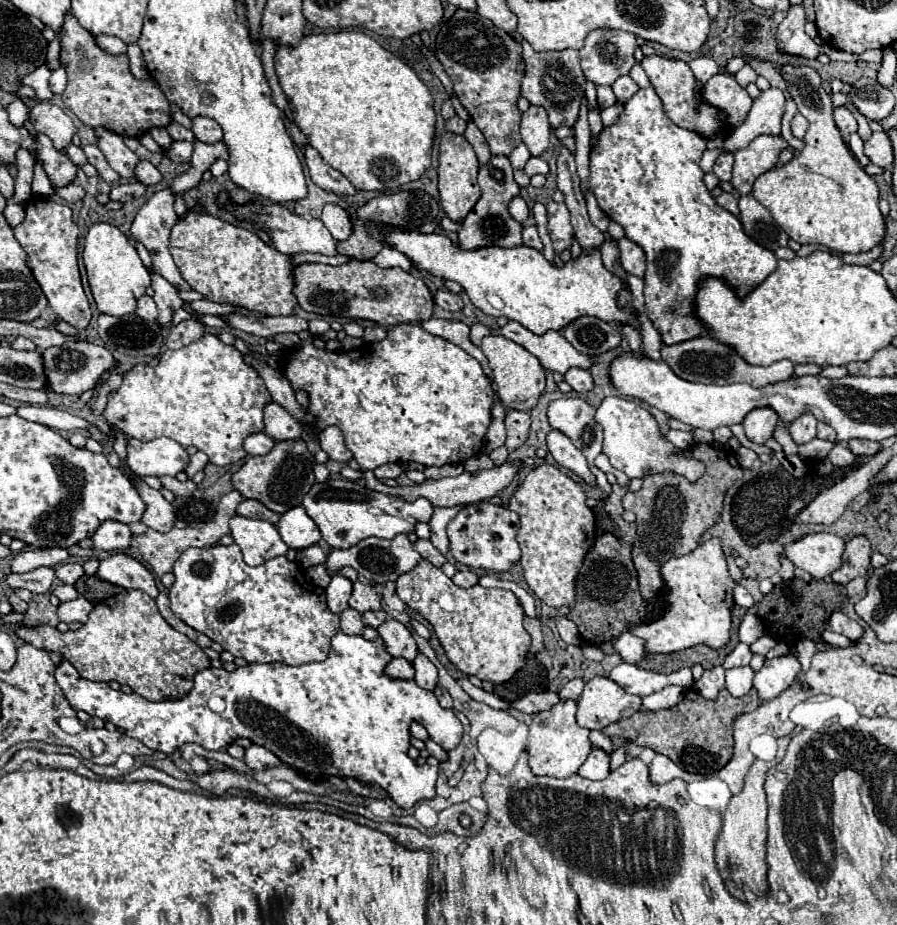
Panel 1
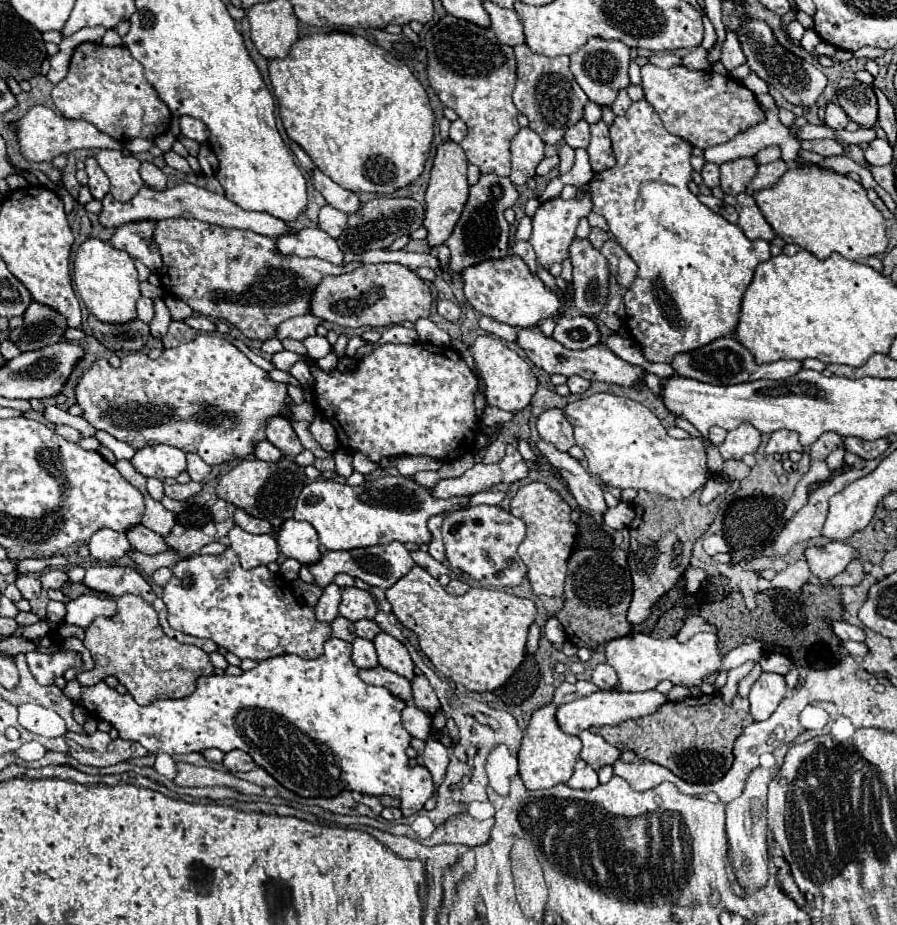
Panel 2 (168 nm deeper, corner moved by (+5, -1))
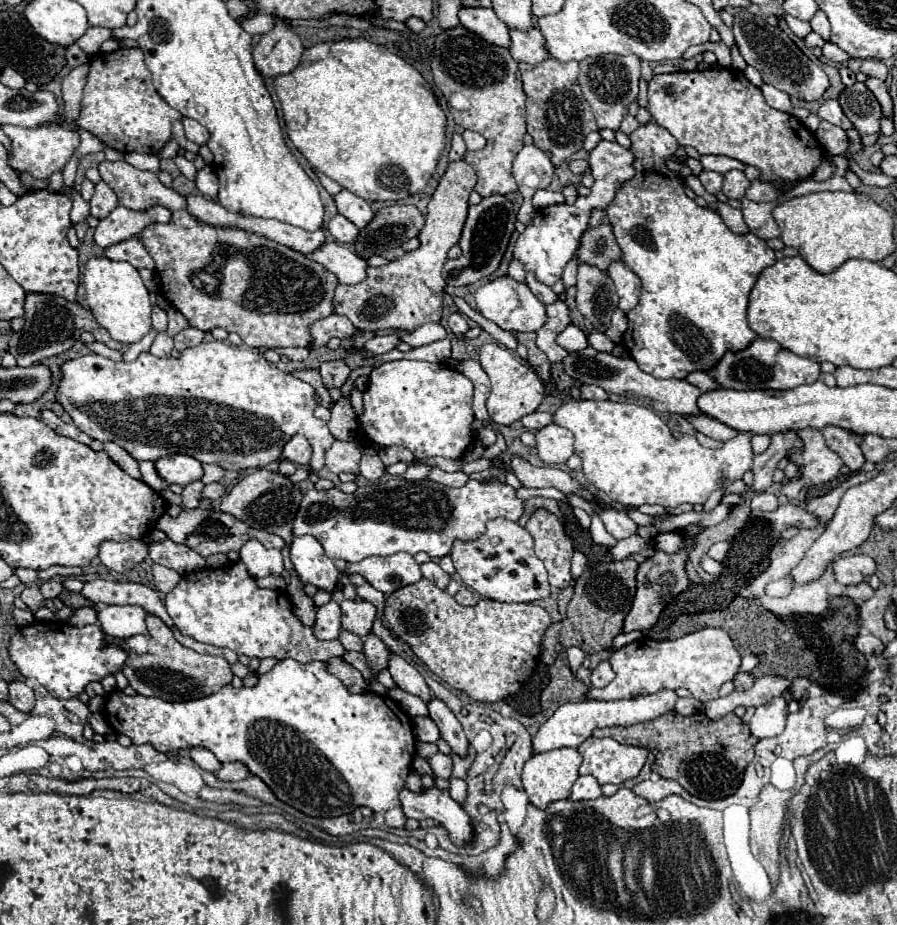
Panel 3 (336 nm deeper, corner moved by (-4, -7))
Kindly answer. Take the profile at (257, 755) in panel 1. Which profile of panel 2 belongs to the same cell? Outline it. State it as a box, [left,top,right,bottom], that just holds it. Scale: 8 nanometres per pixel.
[224,750,258,772]

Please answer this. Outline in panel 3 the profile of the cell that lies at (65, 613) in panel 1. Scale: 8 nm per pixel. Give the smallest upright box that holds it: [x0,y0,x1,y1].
[97,606,147,640]

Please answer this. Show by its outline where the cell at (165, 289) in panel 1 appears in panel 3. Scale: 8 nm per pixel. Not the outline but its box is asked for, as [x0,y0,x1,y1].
[149,332,173,358]

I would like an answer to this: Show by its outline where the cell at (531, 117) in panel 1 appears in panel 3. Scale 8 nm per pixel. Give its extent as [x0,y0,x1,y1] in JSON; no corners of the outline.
[513,144,555,202]

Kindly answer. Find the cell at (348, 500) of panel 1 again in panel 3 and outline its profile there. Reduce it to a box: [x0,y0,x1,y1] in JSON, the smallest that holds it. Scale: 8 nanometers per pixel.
[293,476,525,562]

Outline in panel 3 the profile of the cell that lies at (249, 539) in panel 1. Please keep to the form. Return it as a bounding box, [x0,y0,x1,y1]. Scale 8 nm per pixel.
[239,540,283,578]

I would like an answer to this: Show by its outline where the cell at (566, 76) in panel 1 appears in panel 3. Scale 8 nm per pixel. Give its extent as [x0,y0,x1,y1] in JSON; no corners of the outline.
[519,58,597,166]

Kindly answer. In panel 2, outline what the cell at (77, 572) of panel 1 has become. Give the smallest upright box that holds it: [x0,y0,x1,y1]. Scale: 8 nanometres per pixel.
[40,570,68,590]

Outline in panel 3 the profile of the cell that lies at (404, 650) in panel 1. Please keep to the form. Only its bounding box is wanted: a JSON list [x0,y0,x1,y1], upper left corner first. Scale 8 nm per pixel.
[389,654,433,702]

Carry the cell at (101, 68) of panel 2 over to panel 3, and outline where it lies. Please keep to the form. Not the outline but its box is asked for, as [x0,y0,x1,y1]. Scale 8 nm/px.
[77,48,181,154]

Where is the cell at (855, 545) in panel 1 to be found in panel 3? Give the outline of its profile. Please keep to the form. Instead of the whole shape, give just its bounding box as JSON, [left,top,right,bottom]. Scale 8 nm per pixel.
[845,582,873,600]

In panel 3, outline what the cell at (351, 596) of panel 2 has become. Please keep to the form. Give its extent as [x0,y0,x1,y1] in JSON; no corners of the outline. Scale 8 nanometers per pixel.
[341,600,375,636]

